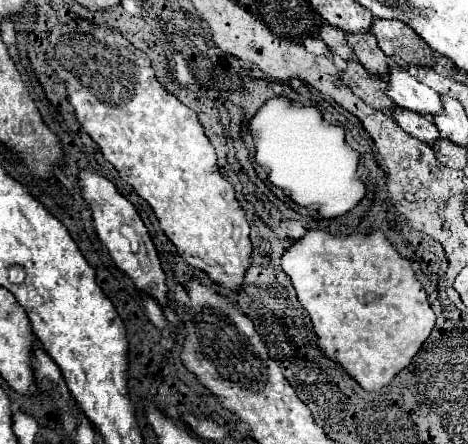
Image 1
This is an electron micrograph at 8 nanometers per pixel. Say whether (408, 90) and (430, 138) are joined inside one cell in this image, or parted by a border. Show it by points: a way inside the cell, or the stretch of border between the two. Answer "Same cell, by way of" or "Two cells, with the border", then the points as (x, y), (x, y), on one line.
Two cells, with the border (394, 106), (398, 105), (403, 109), (413, 110), (414, 112), (418, 112), (418, 114), (431, 115)

